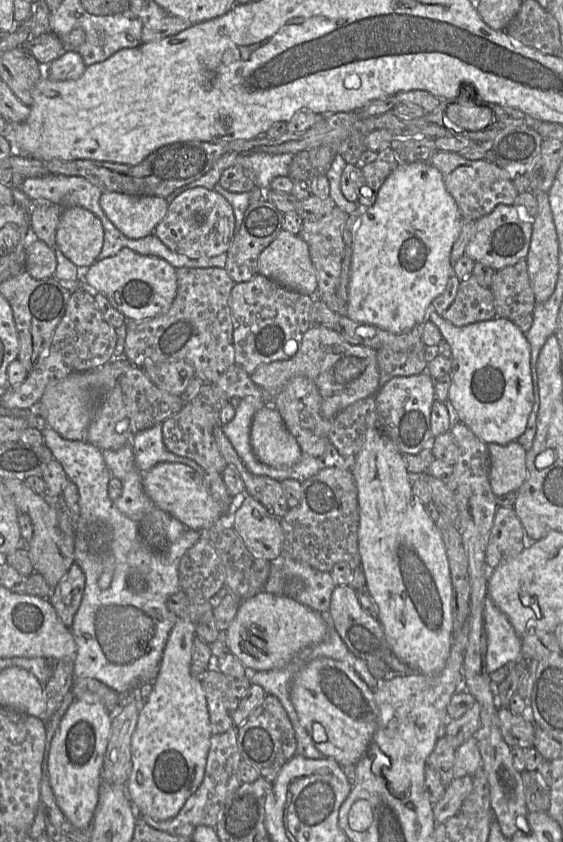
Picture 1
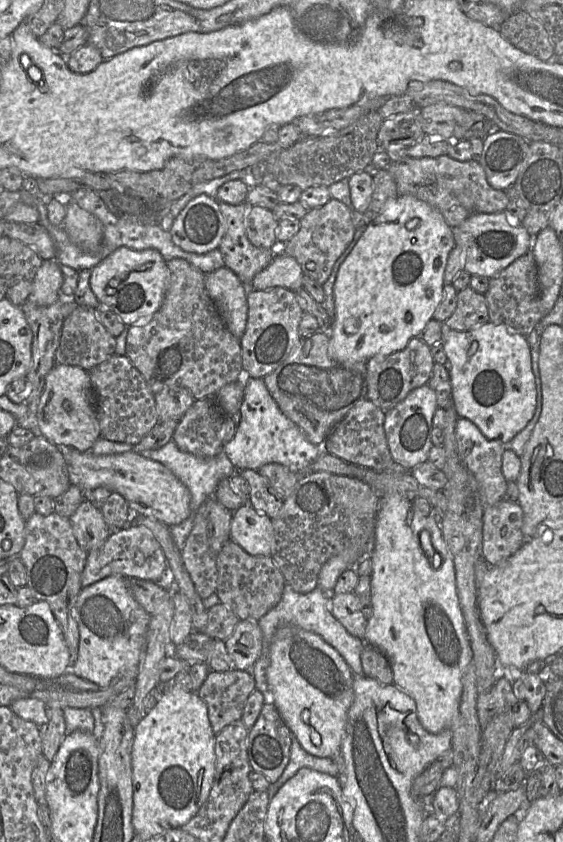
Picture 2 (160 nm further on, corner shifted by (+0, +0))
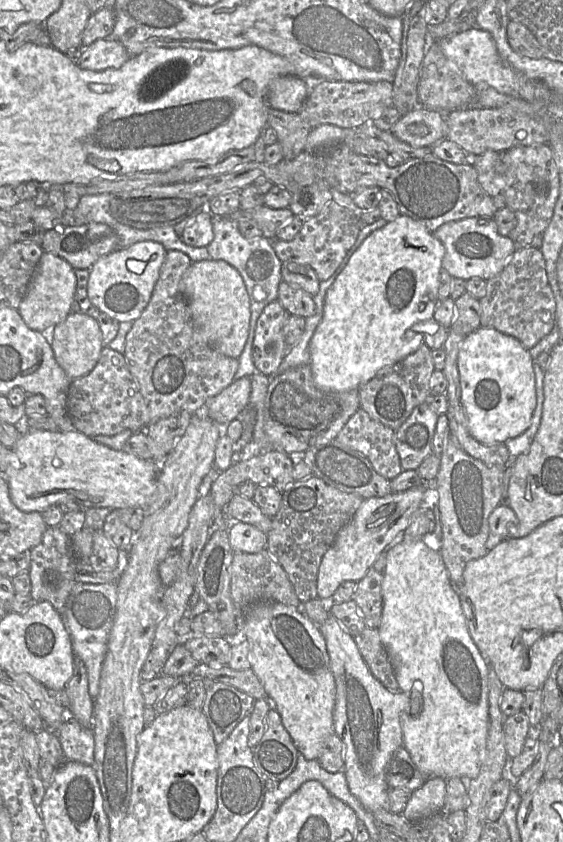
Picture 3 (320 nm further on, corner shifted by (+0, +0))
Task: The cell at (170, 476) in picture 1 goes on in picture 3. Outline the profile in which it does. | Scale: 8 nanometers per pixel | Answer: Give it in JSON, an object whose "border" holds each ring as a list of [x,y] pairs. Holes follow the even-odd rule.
{"border":[[[28,430],[21,434],[11,449],[13,462],[9,464],[4,475],[9,486],[11,501],[23,512],[41,514],[48,507],[58,506],[62,502],[75,502],[84,510],[87,508],[144,508],[156,490],[159,463],[138,458],[122,450],[113,450],[77,430]]]}

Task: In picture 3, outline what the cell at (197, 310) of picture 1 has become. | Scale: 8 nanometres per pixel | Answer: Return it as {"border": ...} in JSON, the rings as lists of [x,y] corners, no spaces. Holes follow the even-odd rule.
{"border":[[[167,252],[150,302],[141,316],[133,322],[126,336],[125,359],[148,407],[149,425],[183,411],[195,414],[198,409],[202,409],[208,399],[219,394],[234,381],[234,375],[239,367],[238,359],[224,356],[212,348],[193,322],[189,305],[181,292],[183,275],[191,264],[191,259],[183,252]]]}

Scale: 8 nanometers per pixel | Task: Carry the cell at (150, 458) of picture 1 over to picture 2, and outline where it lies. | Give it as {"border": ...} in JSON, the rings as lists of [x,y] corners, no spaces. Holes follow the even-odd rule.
{"border":[[[171,440],[158,450],[147,450],[140,454],[148,459],[162,463],[187,487],[190,493],[190,509],[195,514],[204,501],[214,494],[221,480],[230,478],[235,473],[240,474],[224,450],[216,456],[206,459],[181,451],[175,442]]]}

